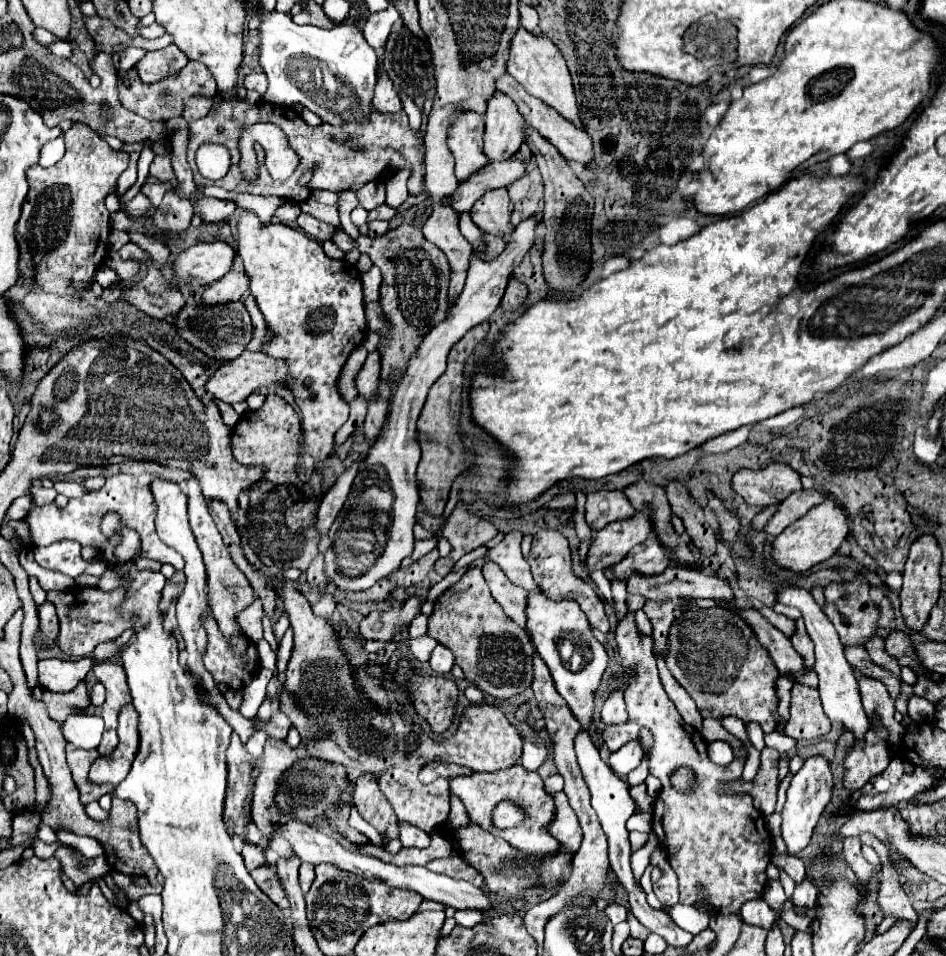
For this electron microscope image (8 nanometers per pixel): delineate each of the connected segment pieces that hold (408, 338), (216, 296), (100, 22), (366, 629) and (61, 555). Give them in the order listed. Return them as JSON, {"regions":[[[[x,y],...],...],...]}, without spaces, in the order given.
{"regions":[[[[400,224],[388,230],[378,238],[356,238],[352,240],[346,232],[334,234],[334,244],[342,248],[342,252],[358,250],[360,254],[368,254],[370,260],[382,270],[382,286],[380,286],[380,302],[384,306],[386,316],[394,324],[392,340],[380,340],[378,350],[382,350],[382,374],[380,376],[396,376],[392,380],[392,388],[400,384],[400,376],[404,376],[404,364],[408,364],[408,356],[416,352],[416,344],[426,336],[426,332],[436,324],[436,316],[446,316],[452,310],[452,302],[448,300],[448,278],[452,268],[448,268],[448,260],[440,248],[432,242],[424,240],[420,228],[412,224]]],[[[234,268],[216,284],[210,284],[202,292],[200,300],[202,304],[224,304],[224,302],[238,300],[246,290],[248,290],[248,272],[244,272],[244,268],[240,270]]],[[[84,16],[84,26],[86,26],[90,38],[96,40],[96,44],[100,44],[102,52],[108,52],[108,54],[122,52],[128,46],[140,46],[140,48],[146,48],[146,50],[160,50],[160,48],[164,48],[172,42],[172,36],[168,36],[168,34],[164,34],[156,40],[128,36],[122,30],[114,28],[108,20],[104,20],[100,16],[92,16],[92,18]]],[[[410,596],[404,606],[400,608],[388,608],[384,612],[370,612],[360,622],[360,636],[368,640],[393,641],[395,634],[406,632],[414,616],[420,614],[422,600],[418,596]]],[[[64,540],[48,548],[34,548],[34,558],[42,568],[62,572],[72,578],[86,573],[92,575],[92,568],[95,568],[95,576],[100,577],[107,570],[107,564],[102,560],[86,562],[80,556],[80,548],[82,548],[80,544]]]]}

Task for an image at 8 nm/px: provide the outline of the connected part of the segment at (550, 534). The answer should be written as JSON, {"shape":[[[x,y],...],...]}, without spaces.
{"shape":[[[540,530],[534,540],[532,540],[532,550],[530,550],[530,560],[528,560],[530,568],[532,568],[532,576],[536,580],[536,584],[540,586],[540,590],[550,596],[552,600],[562,600],[562,598],[572,598],[580,604],[580,608],[586,612],[590,624],[600,630],[600,632],[608,632],[610,630],[610,624],[608,624],[608,618],[606,618],[606,612],[604,612],[604,602],[598,598],[598,594],[594,592],[594,588],[578,578],[572,570],[572,550],[570,550],[570,544],[568,540],[556,532],[556,530]]]}

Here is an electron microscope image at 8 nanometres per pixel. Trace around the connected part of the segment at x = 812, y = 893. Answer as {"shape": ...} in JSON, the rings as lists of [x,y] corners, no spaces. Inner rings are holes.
{"shape":[[[804,878],[800,884],[796,884],[796,890],[792,894],[792,902],[796,906],[814,908],[816,906],[816,898],[818,898],[818,888],[810,878]]]}

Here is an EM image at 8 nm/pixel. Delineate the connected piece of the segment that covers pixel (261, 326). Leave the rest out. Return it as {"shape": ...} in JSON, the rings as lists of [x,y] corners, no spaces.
{"shape":[[[252,294],[244,300],[250,316],[252,316],[252,322],[254,322],[254,336],[250,340],[250,344],[246,346],[246,350],[260,350],[264,348],[264,344],[268,344],[270,336],[268,336],[268,326],[264,324],[264,318],[260,316],[260,308],[256,308],[256,300],[252,300]]]}

